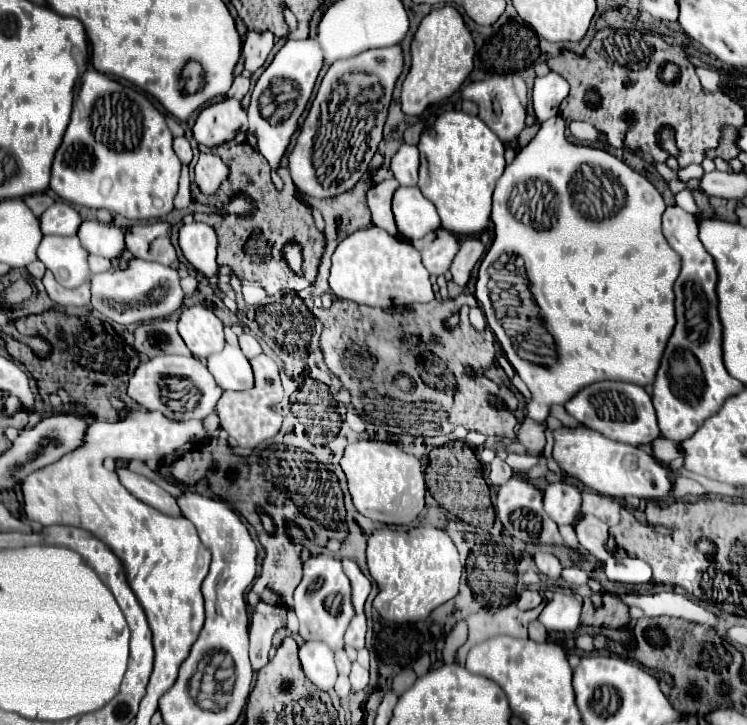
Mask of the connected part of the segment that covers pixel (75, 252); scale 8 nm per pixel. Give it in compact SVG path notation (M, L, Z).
M76 235L44 237L38 247L38 259L46 265L46 269L54 273L56 281L68 289L80 287L82 283L88 283L92 279L88 253Z

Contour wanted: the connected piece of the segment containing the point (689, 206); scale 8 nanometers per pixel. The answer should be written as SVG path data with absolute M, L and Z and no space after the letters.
M686 187L684 191L680 191L676 197L678 197L678 205L680 205L682 209L686 209L686 211L698 215L698 207L696 207L696 203L692 201L692 191L690 191L688 187Z

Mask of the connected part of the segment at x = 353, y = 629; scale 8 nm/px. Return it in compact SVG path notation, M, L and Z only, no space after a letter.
M356 615L346 631L346 645L362 649L364 647L364 635L366 635L366 617L364 615Z

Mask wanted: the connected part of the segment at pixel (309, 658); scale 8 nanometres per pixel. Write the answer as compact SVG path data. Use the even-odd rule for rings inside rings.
M306 641L300 647L300 663L306 677L322 691L334 689L338 669L334 665L334 651L326 643Z

